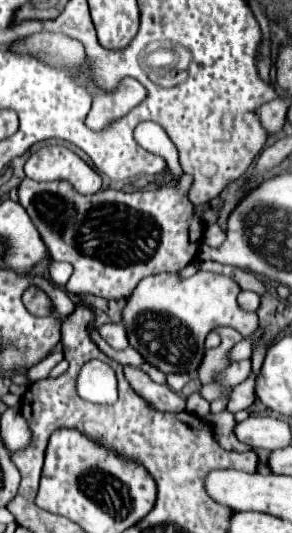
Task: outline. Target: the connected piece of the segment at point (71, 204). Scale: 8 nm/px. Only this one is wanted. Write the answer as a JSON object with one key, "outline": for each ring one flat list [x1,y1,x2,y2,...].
{"outline":[[25,178,19,186,19,204,27,210,29,218,39,230,51,258,73,264,72,267,70,263,51,261,49,278,55,284,65,286,67,283,65,288,73,294,95,294,109,300,121,300,121,298,129,298,135,286,147,276,183,270,189,264,189,232,191,232,191,262,197,258,199,240,203,238,203,224,195,216,195,206,185,196,189,184,191,180,183,178,175,188,165,186,165,188,155,188,155,190,145,188,135,192,99,190,97,194,83,196,75,192,75,188,71,188,71,184,65,180,35,182]]}

